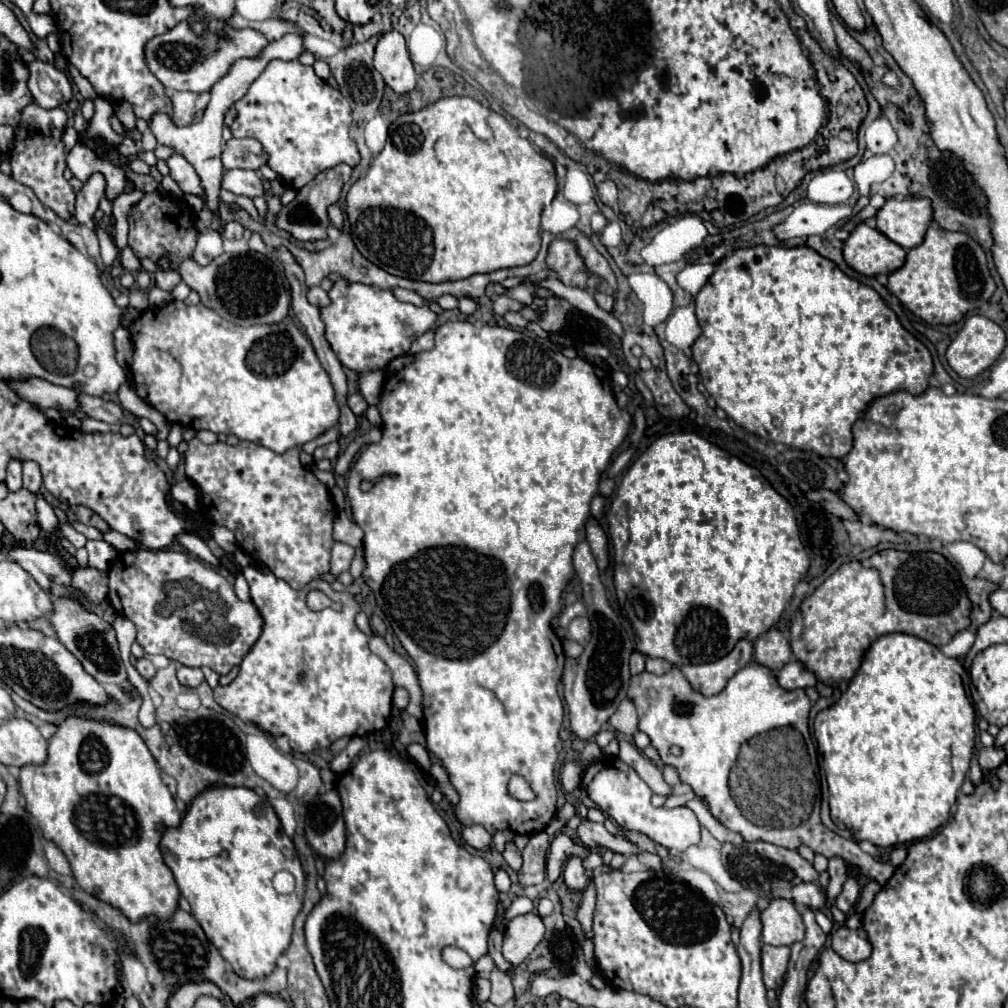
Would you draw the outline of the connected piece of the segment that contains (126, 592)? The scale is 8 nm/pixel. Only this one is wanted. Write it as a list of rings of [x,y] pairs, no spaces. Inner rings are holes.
[[[176,549],[122,553],[108,571],[108,601],[138,629],[138,643],[150,655],[166,655],[186,667],[210,667],[228,675],[262,633],[260,611],[236,597],[234,587],[210,565]]]

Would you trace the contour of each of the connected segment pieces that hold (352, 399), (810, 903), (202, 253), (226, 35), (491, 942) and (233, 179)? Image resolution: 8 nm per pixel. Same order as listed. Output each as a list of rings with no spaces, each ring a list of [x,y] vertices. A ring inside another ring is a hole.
[[[354,393],[354,395],[348,395],[348,407],[352,409],[354,415],[362,415],[368,409],[368,403],[360,393]]]
[[[800,883],[792,887],[792,897],[796,905],[804,905],[810,909],[822,909],[826,903],[826,893],[818,883]]]
[[[210,229],[210,231],[198,235],[196,249],[194,249],[192,257],[194,257],[200,265],[208,265],[212,259],[216,259],[216,257],[222,255],[222,253],[224,253],[222,235],[220,235],[216,229]]]
[[[212,19],[206,23],[202,35],[198,35],[190,27],[190,21],[182,21],[168,33],[148,41],[146,63],[150,71],[158,77],[158,81],[166,85],[166,89],[206,93],[228,73],[236,59],[258,57],[266,45],[268,41],[256,29],[234,29],[226,21]]]
[[[497,927],[492,928],[492,933],[489,933],[488,936],[488,949],[489,954],[492,959],[494,959],[494,963],[502,969],[502,971],[508,971],[510,969],[510,963],[502,957],[502,953],[500,953],[500,947],[503,944],[503,931]]]
[[[246,169],[224,171],[222,187],[232,191],[234,195],[246,195],[246,197],[264,195],[264,187],[262,187],[262,181],[256,175],[256,171],[246,171]]]

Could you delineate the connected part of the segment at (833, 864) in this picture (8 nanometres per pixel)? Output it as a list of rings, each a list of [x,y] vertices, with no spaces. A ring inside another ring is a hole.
[[[832,857],[828,861],[828,873],[830,873],[830,885],[826,889],[828,893],[828,907],[836,901],[838,893],[842,891],[842,883],[846,881],[846,869],[848,869],[848,863],[844,863],[844,859],[840,857]]]

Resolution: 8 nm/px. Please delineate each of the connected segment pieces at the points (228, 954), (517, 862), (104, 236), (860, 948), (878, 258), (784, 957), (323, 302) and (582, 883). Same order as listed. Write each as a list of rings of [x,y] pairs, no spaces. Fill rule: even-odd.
[[[210,787],[192,801],[180,827],[168,829],[162,835],[160,849],[180,893],[192,907],[192,915],[236,975],[242,979],[264,979],[264,975],[270,975],[278,957],[292,941],[292,923],[302,909],[306,891],[306,877],[294,843],[284,833],[272,805],[246,787]],[[278,871],[290,871],[296,877],[296,889],[286,897],[278,895],[272,887],[272,877]]]
[[[508,843],[508,845],[506,845],[504,859],[506,859],[506,863],[508,863],[514,871],[518,871],[520,865],[522,865],[522,853],[518,851],[518,847],[516,847],[514,843]]]
[[[98,229],[98,239],[100,239],[100,251],[102,251],[102,261],[106,267],[110,267],[118,259],[118,249],[110,241],[108,233],[104,229]]]
[[[840,927],[832,933],[832,949],[846,961],[858,963],[870,957],[872,947],[868,939],[860,937],[858,931],[852,931],[848,927]]]
[[[860,223],[856,227],[856,231],[850,235],[850,239],[844,241],[844,259],[852,269],[856,269],[862,275],[890,275],[892,271],[896,271],[904,265],[906,249],[902,249],[898,243],[890,241],[884,233],[870,227],[868,223]]]
[[[762,945],[762,973],[764,973],[764,985],[768,989],[782,987],[788,969],[788,959],[790,959],[790,947]]]
[[[312,287],[312,289],[308,289],[308,303],[318,305],[318,307],[326,307],[330,303],[330,299],[322,287]]]
[[[568,857],[566,865],[564,865],[564,883],[572,889],[572,891],[582,891],[588,883],[588,875],[586,869],[582,865],[582,857]]]

